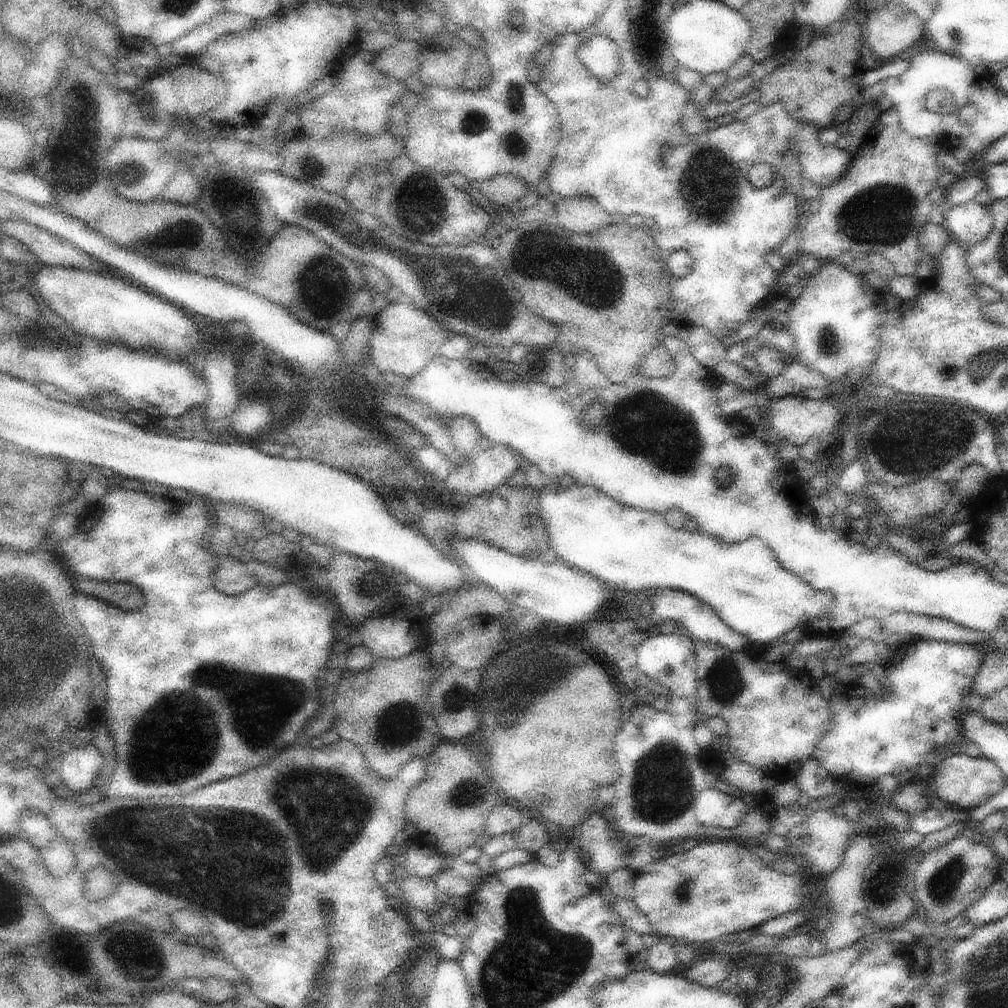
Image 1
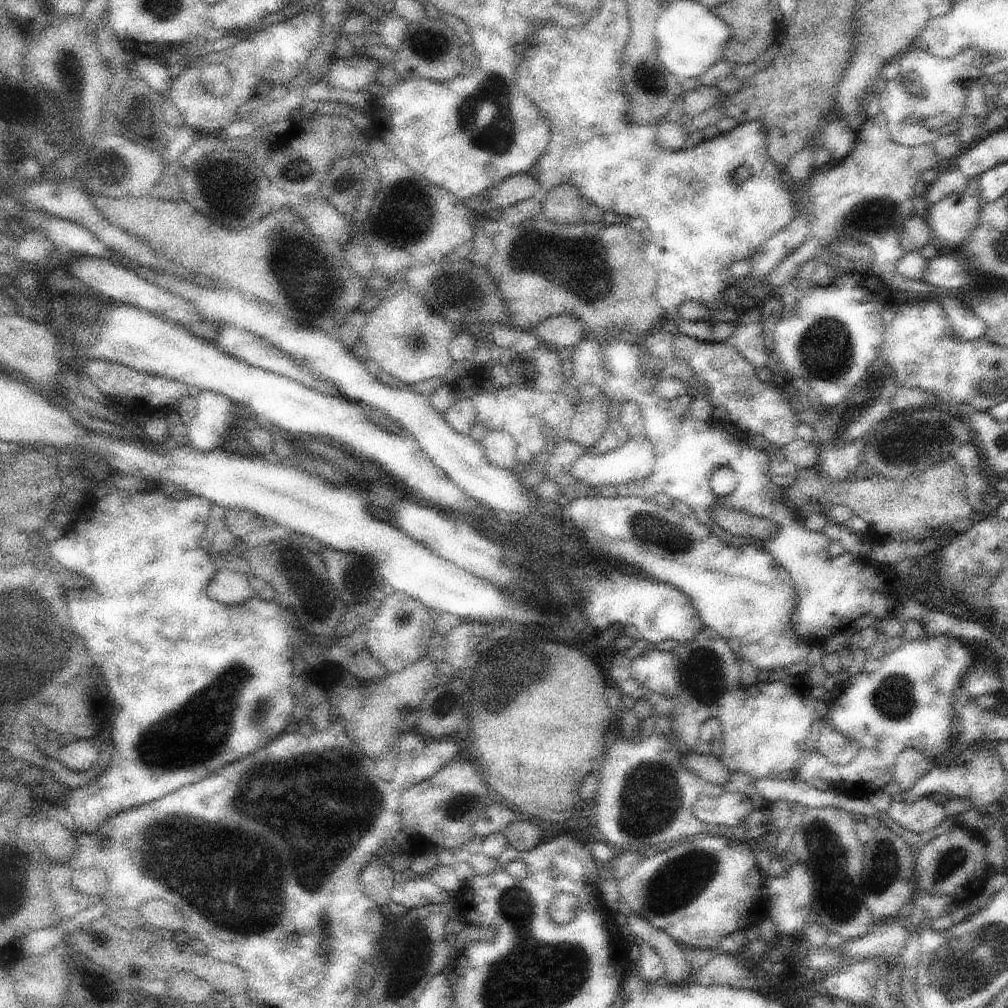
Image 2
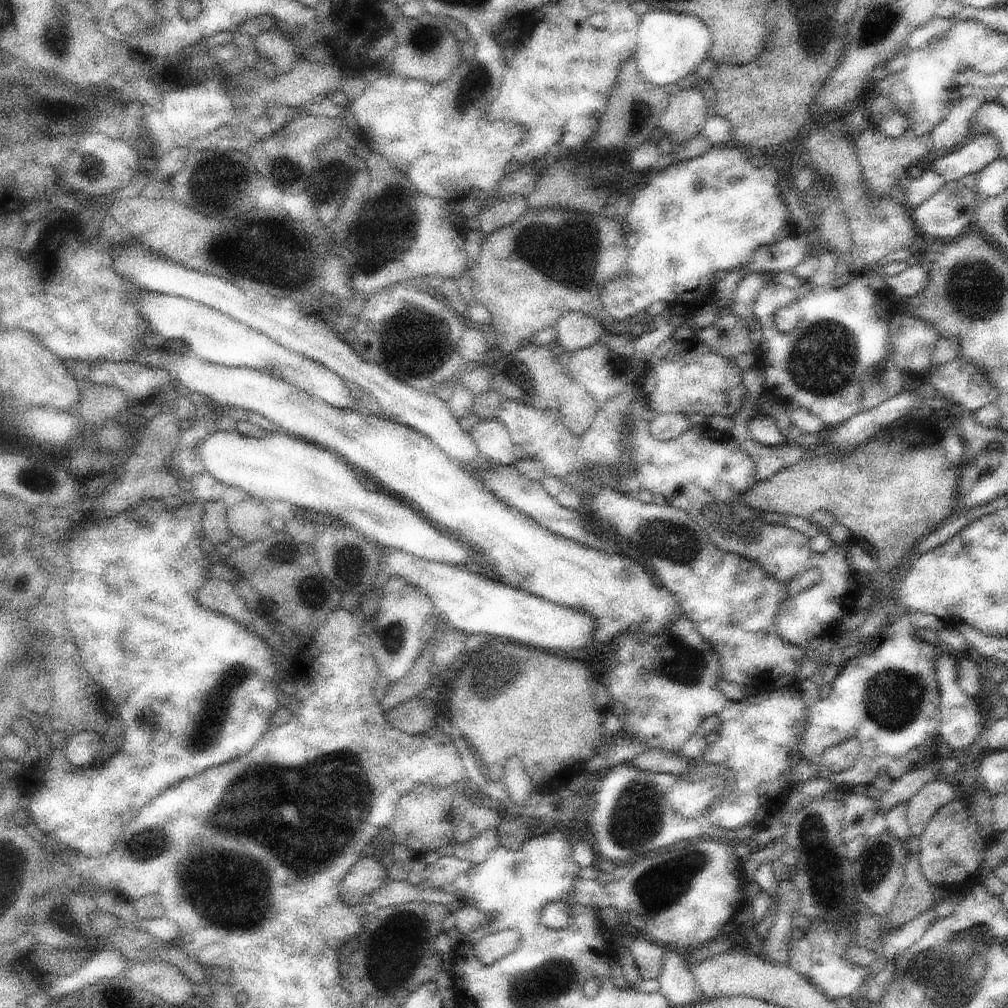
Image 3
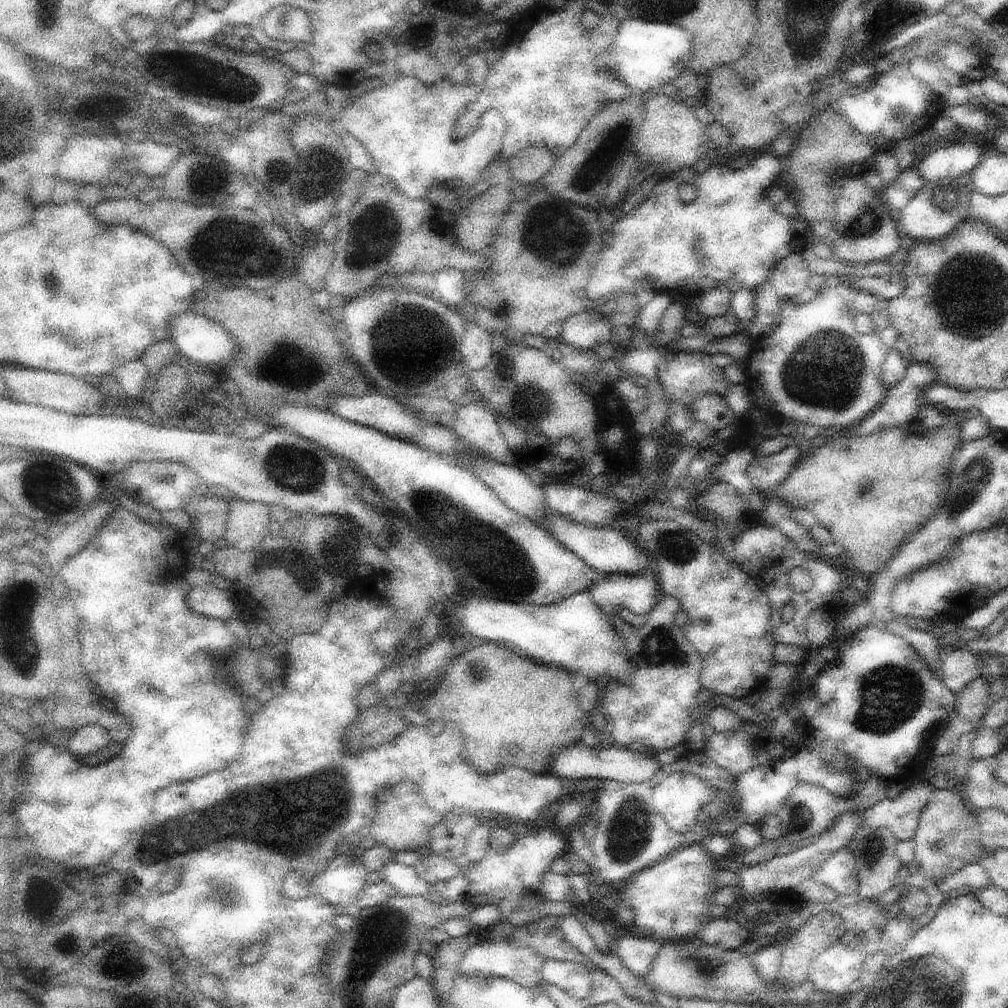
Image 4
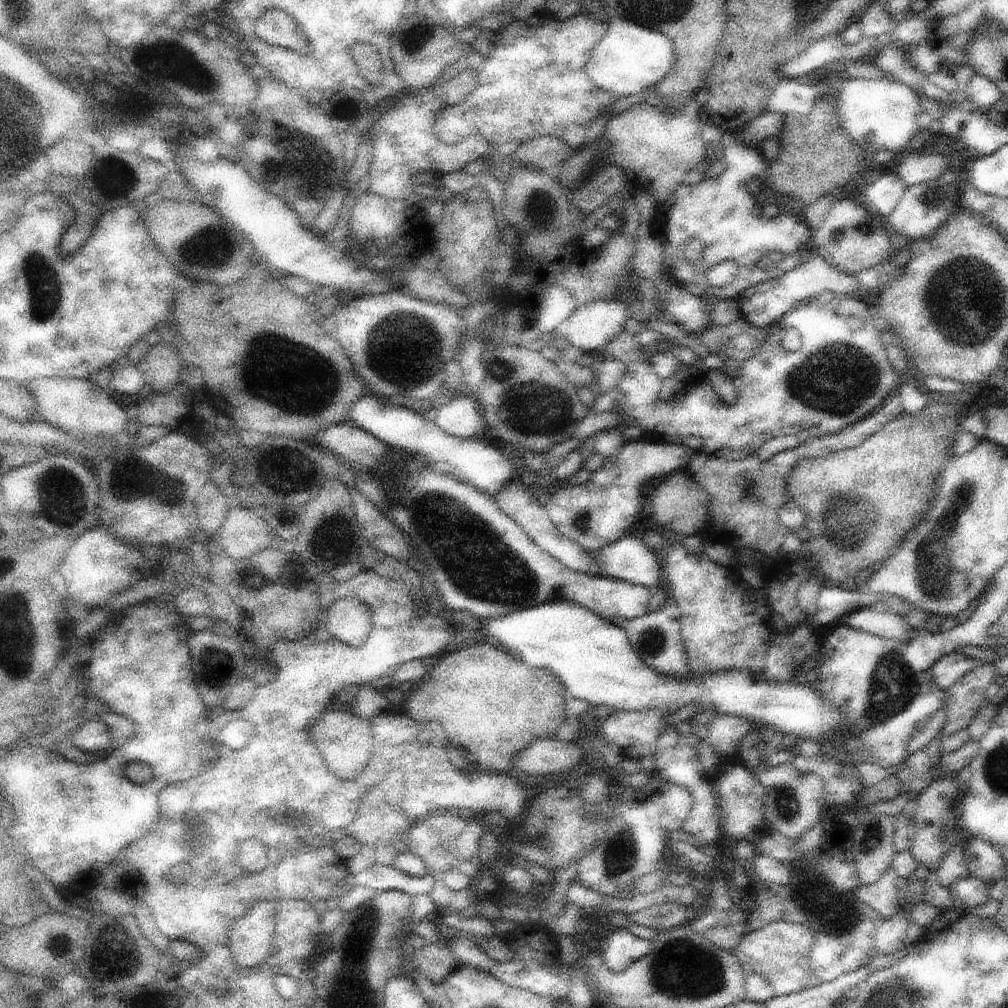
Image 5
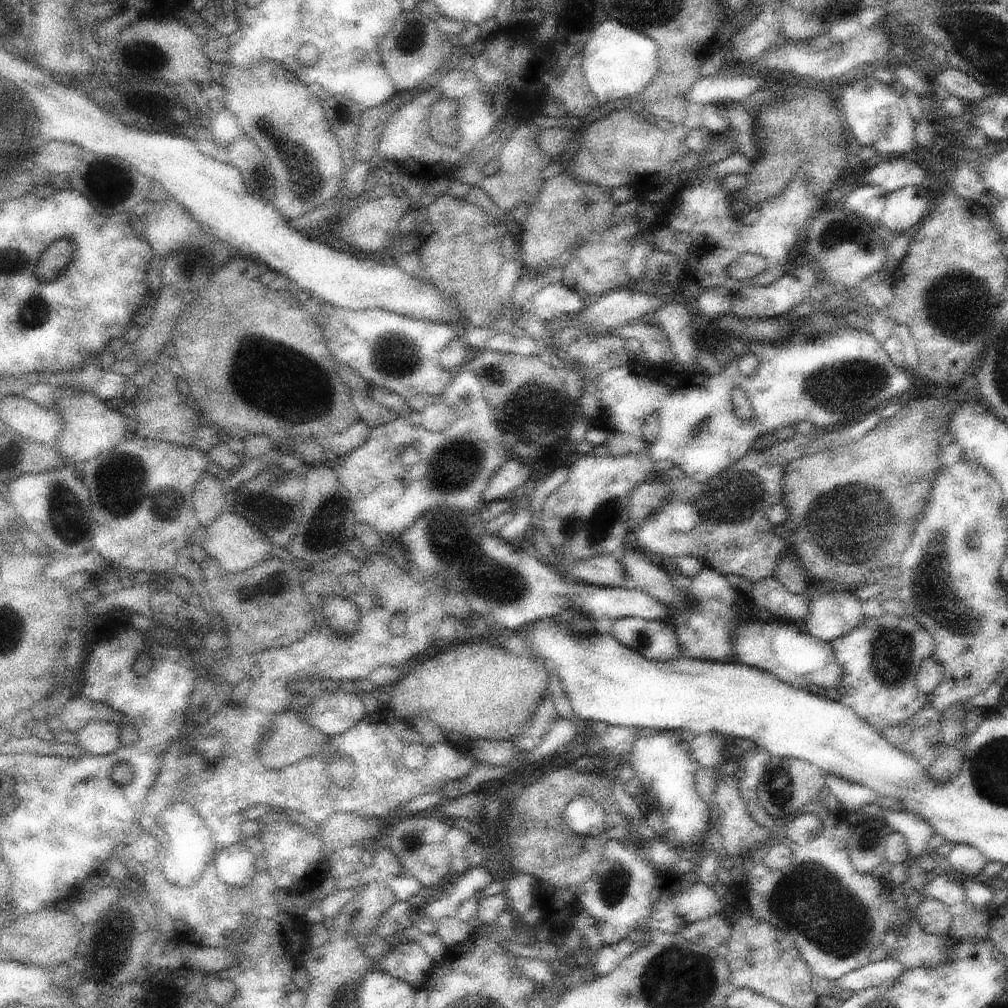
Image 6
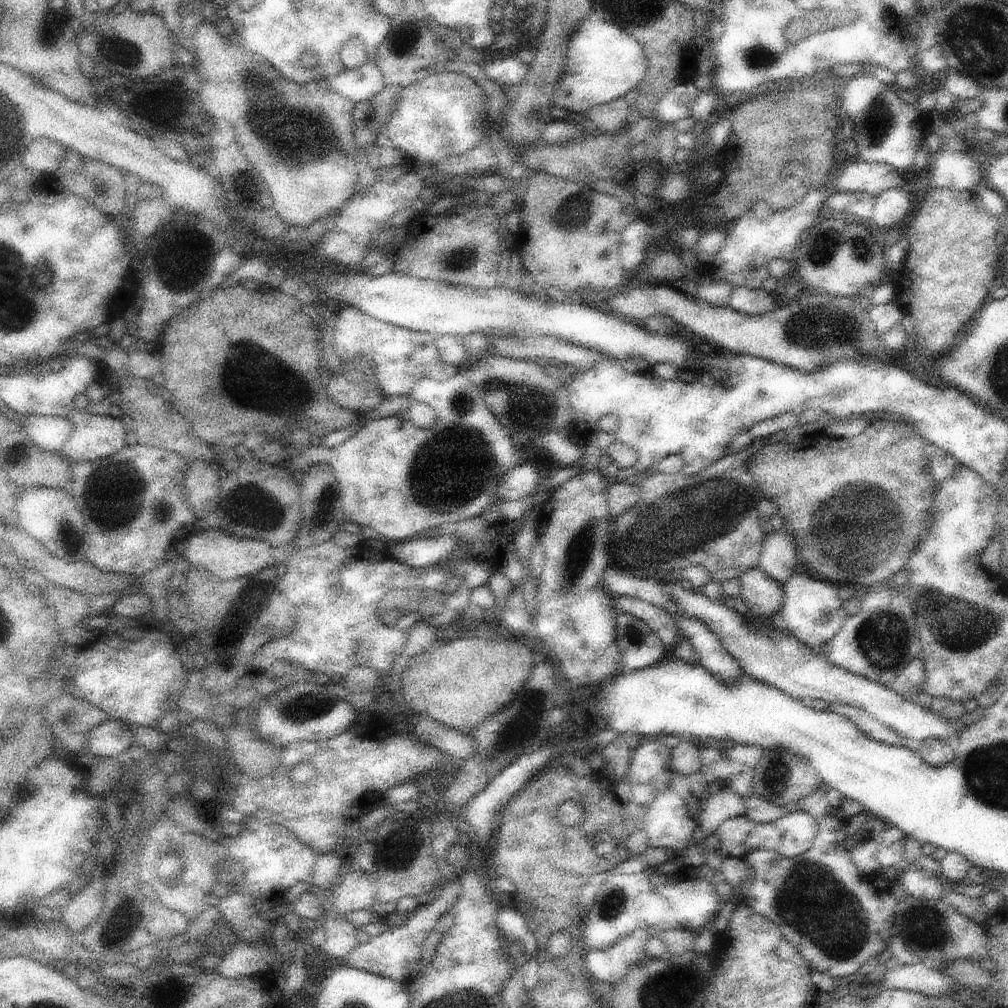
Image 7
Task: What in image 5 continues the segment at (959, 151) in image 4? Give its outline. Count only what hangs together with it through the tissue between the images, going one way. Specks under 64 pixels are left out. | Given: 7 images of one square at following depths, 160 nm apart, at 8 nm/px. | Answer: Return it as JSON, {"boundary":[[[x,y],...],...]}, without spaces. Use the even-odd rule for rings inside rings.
{"boundary":[[[909,149],[901,154],[897,173],[909,187],[940,179],[950,168],[950,158],[944,154],[918,154]]]}

